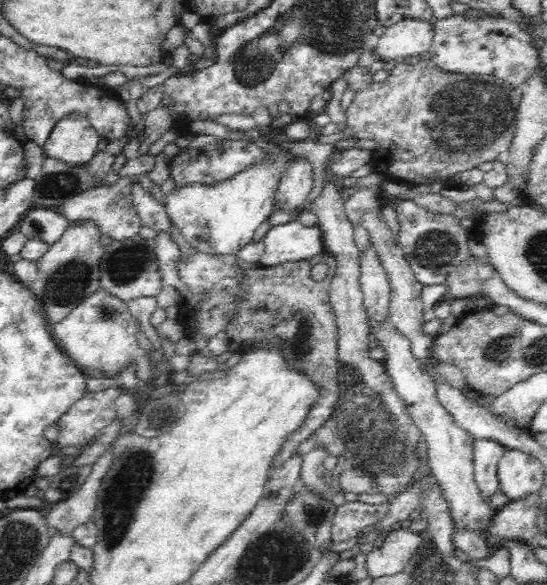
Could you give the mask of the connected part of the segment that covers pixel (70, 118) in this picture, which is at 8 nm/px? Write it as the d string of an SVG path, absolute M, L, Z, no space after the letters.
M77 108L55 120L42 149L45 155L69 162L86 162L95 152L99 137L88 115Z

